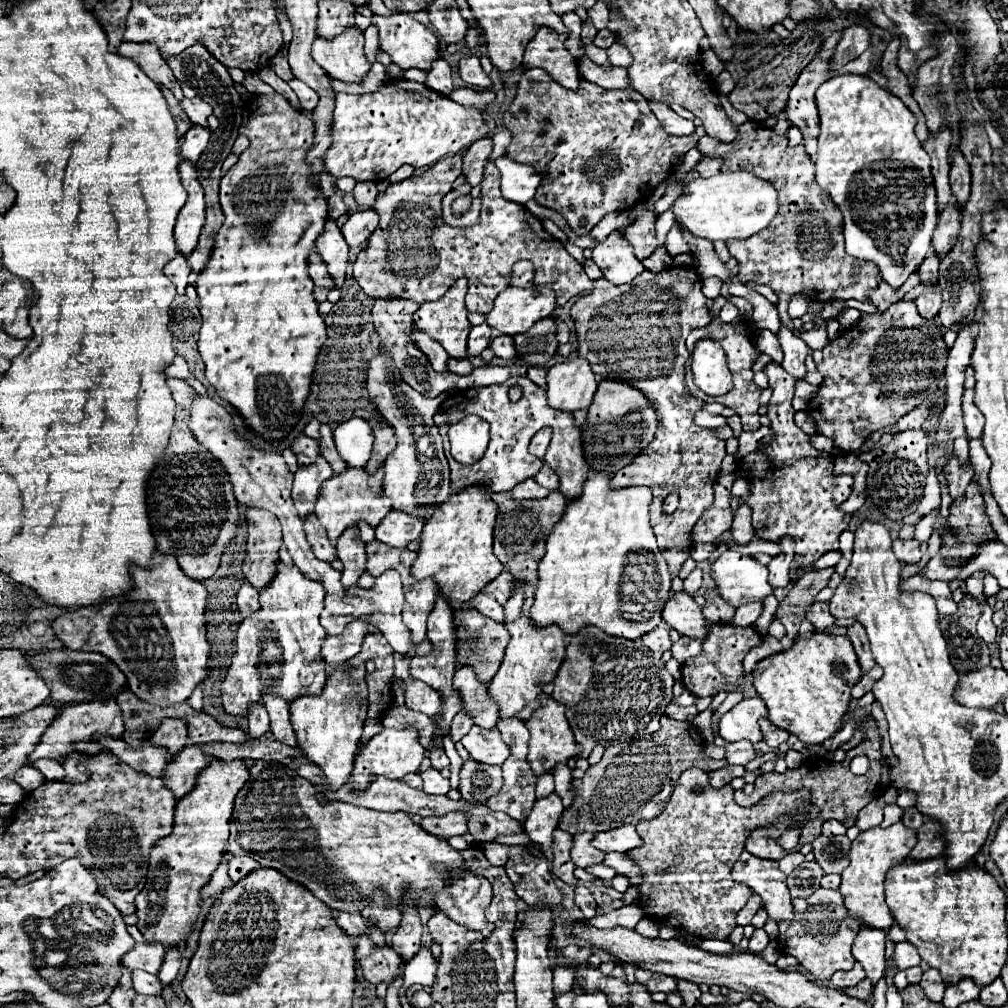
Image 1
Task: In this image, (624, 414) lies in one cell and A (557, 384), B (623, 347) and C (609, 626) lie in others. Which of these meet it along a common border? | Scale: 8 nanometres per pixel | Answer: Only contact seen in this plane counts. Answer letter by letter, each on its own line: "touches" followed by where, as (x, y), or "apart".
A: touches (594, 393)
B: touches (654, 411)
C: touches (600, 472)

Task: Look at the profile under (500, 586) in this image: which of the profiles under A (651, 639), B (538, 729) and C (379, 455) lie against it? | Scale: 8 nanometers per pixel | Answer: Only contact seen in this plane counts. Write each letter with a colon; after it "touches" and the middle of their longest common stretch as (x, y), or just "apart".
A: apart
B: apart
C: apart

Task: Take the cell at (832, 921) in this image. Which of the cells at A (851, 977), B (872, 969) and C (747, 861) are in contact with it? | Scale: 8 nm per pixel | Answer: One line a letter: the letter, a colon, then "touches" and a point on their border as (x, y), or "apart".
A: touches (841, 970)
B: touches (852, 944)
C: touches (793, 913)

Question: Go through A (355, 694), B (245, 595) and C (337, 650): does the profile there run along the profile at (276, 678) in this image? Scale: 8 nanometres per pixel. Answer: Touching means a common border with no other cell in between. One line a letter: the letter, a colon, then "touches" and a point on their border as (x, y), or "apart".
A: touches (314, 696)
B: touches (256, 610)
C: touches (320, 652)

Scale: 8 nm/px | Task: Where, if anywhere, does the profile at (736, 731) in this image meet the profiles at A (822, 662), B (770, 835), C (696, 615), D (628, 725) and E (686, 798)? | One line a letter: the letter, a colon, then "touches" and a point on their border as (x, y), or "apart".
A: touches (765, 704)
B: apart
C: apart
D: apart
E: apart

